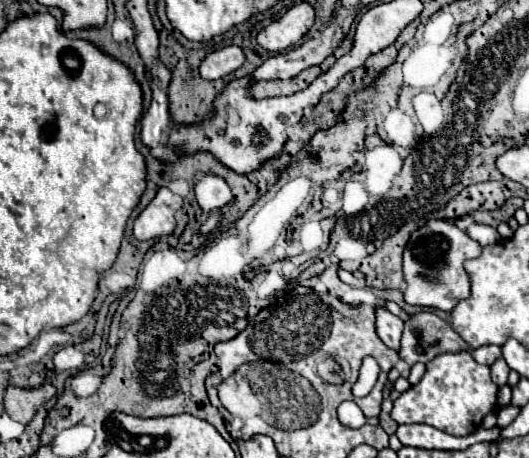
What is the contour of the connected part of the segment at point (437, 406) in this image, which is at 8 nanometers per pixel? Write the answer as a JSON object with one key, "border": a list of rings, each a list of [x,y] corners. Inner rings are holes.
{"border":[[[468,351],[442,353],[426,363],[422,381],[394,401],[390,417],[396,423],[426,423],[450,435],[462,437],[474,433],[482,425],[484,415],[496,409],[496,393],[498,387],[490,379],[490,369],[476,363]]]}

